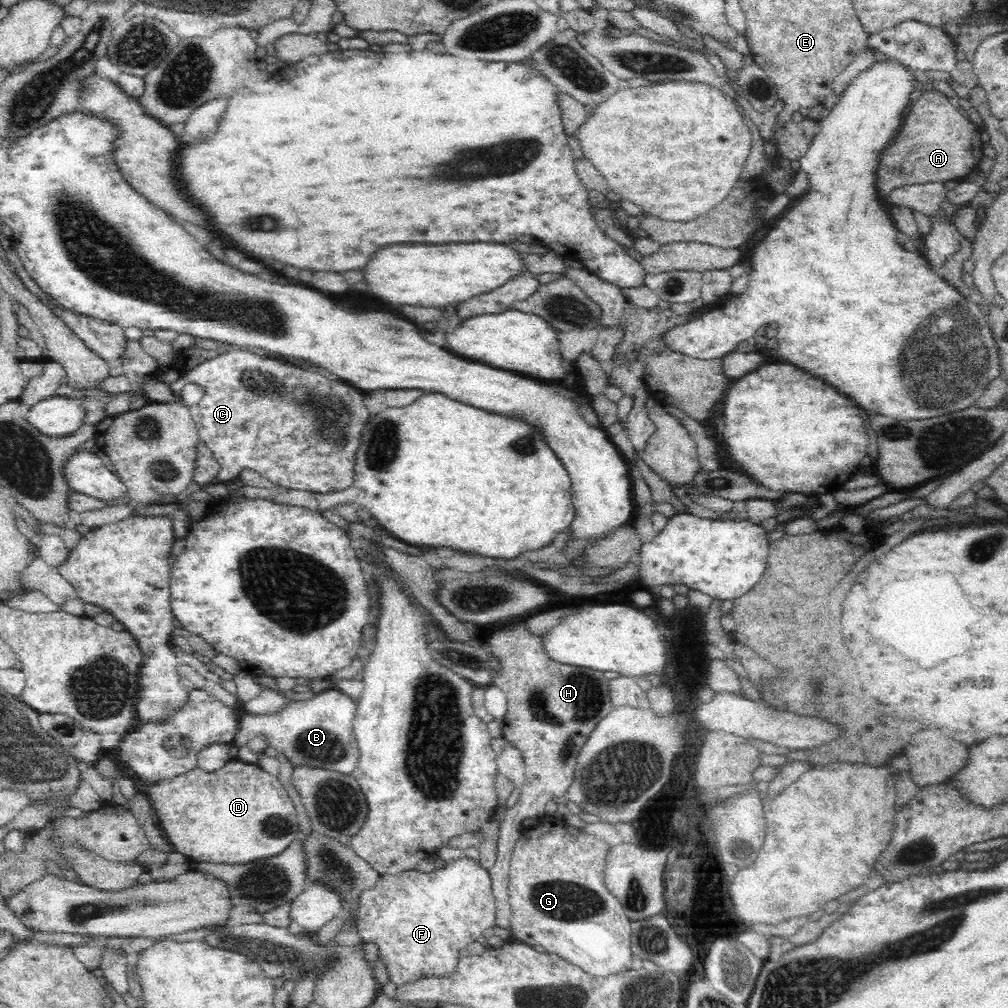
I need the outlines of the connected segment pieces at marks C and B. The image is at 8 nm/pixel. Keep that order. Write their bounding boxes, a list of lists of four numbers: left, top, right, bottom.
[[169,350,370,493],[234,688,360,775]]

